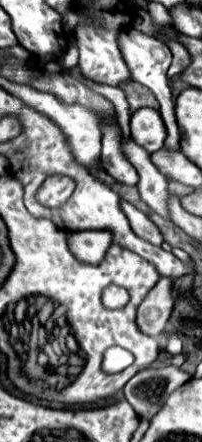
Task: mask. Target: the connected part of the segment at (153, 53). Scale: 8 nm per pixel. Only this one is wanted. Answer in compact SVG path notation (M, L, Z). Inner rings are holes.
M125 28L119 34L119 50L123 54L123 60L131 72L131 78L143 86L147 86L159 100L161 108L161 118L167 126L167 140L165 140L165 148L179 148L179 130L177 130L177 122L175 122L175 112L173 112L173 96L171 96L171 88L167 84L167 70L171 66L171 50L161 44L159 40L151 38L151 36L143 36L141 32L137 32L135 28Z

